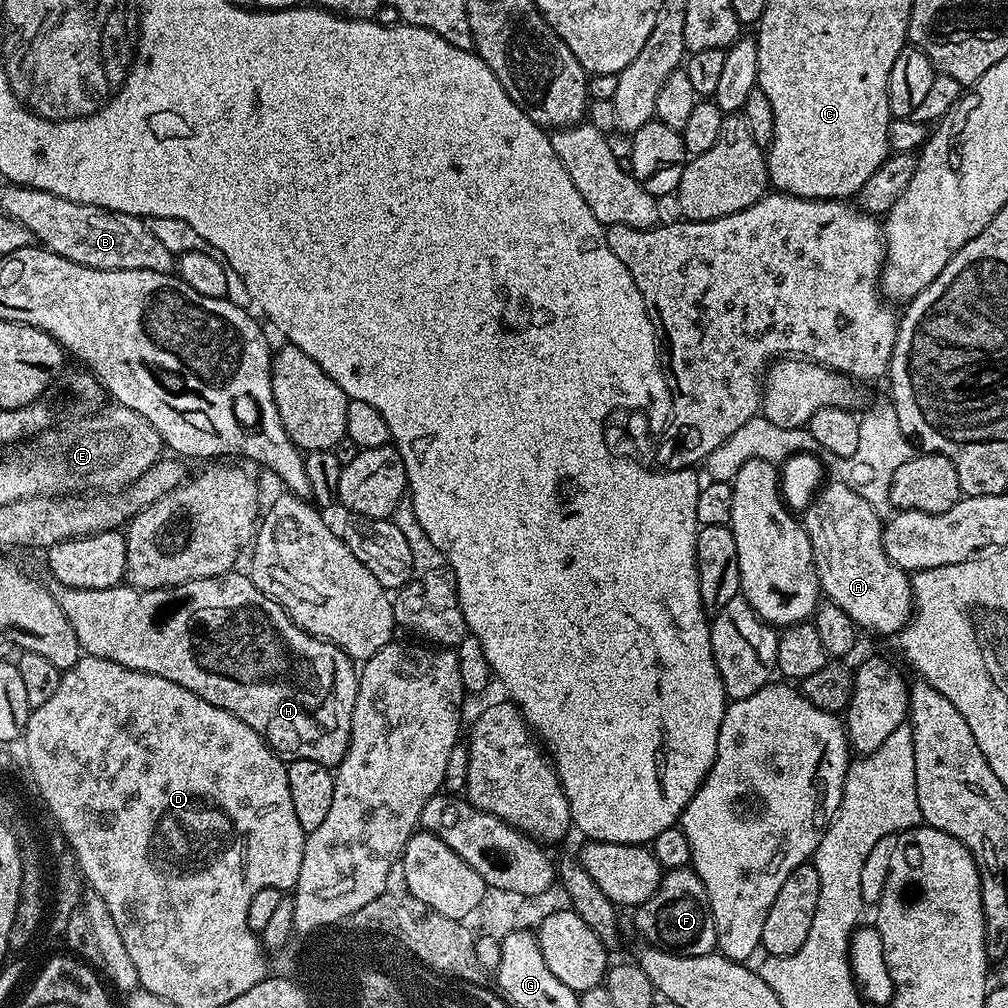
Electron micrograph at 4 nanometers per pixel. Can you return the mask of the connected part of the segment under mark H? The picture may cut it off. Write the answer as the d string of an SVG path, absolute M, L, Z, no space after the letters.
M233 570L177 588L82 590L52 582L47 589L62 606L62 614L74 626L74 634L78 634L78 642L87 655L178 682L178 686L246 722L285 761L309 760L329 766L342 762L351 742L357 665L337 644L311 636L296 625L278 601L254 586L251 575Z

